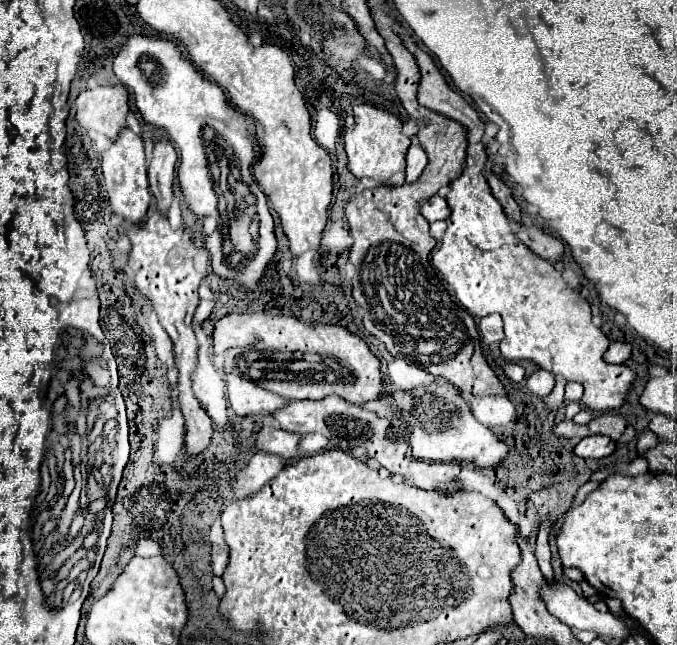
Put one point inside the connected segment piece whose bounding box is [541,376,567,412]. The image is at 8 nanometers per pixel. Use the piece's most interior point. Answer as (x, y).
(552, 401)

